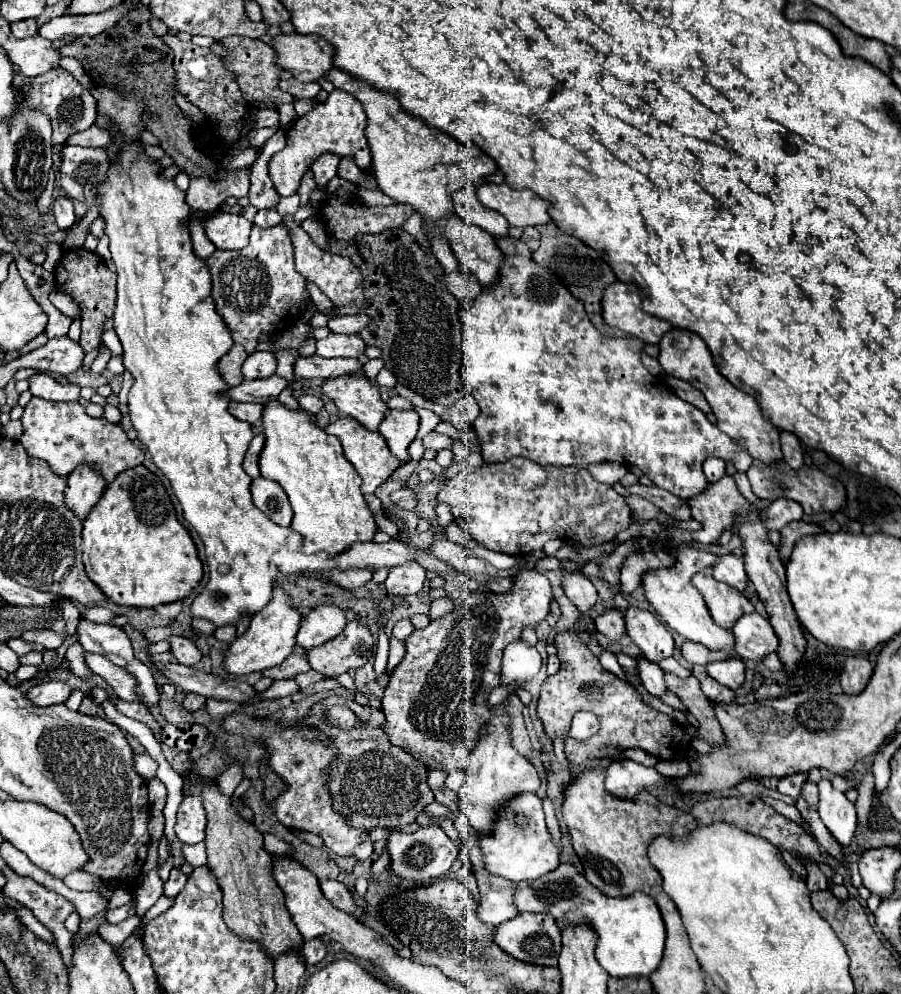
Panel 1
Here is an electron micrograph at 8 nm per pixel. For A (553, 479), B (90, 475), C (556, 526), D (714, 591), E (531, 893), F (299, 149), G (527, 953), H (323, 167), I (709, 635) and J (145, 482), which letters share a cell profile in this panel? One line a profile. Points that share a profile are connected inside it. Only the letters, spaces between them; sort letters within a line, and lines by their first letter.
A C
B
D
E
F
G
H
I
J

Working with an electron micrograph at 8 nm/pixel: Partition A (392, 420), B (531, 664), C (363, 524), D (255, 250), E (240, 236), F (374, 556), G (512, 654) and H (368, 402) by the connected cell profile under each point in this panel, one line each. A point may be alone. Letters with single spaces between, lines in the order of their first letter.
A
B G
C
D
E
F
H

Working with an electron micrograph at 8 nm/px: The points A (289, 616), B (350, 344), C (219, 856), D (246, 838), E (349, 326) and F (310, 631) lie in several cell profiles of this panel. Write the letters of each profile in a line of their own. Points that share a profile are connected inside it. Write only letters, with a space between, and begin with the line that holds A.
A
B
C D
E
F

